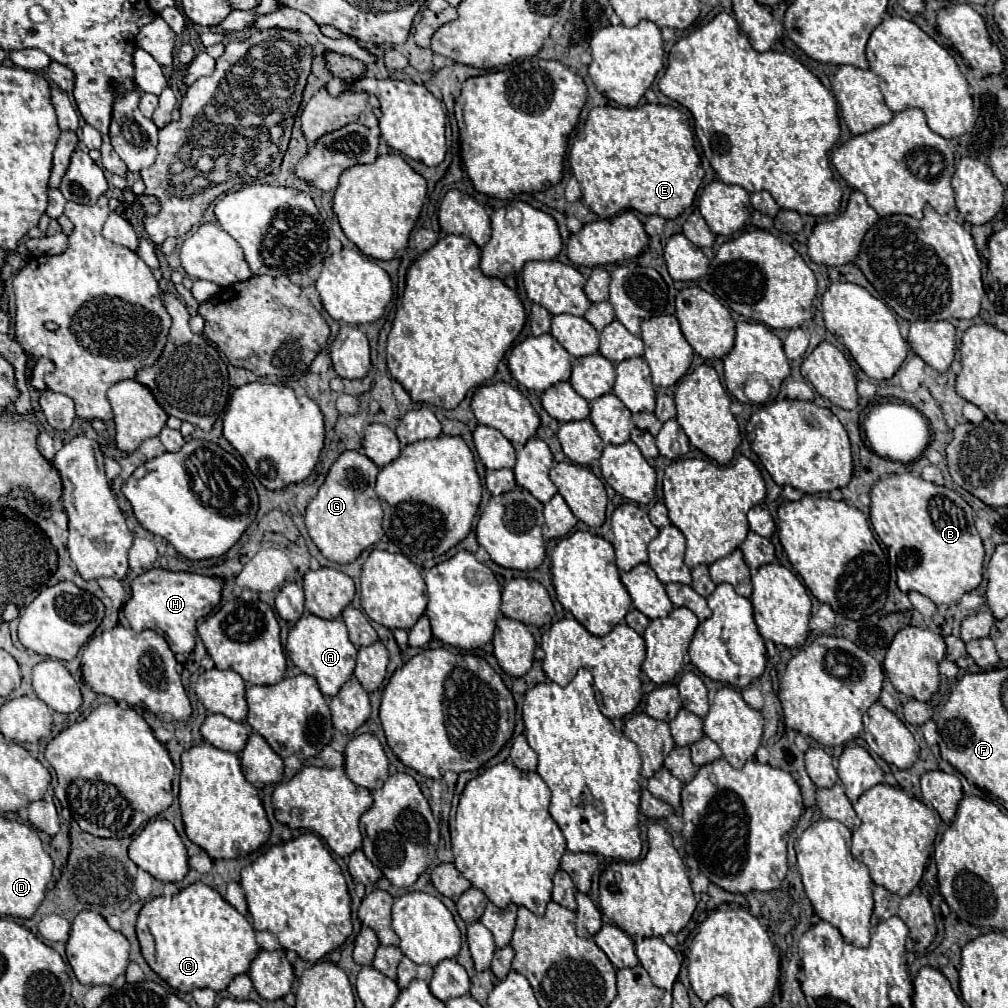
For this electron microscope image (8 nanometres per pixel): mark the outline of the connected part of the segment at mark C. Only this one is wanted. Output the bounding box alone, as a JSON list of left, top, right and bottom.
[137,882,259,992]

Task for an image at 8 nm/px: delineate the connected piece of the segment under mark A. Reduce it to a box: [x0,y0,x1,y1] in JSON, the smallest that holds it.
[285,612,357,698]

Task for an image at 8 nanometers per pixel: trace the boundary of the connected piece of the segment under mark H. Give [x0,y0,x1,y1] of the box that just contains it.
[123,568,221,654]

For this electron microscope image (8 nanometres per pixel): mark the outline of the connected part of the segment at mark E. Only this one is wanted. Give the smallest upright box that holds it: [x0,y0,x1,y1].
[569,104,703,220]

